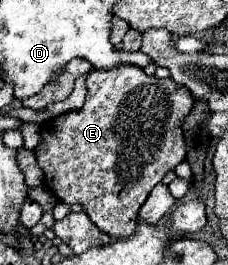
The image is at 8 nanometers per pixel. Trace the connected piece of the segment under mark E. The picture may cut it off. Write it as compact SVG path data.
M134 66L92 70L86 78L86 88L86 104L80 110L60 114L42 124L40 142L34 154L44 172L44 188L48 192L52 192L60 202L82 204L90 220L102 232L112 238L124 238L134 232L138 210L150 190L186 156L182 122L194 104L194 96L186 86L176 84L172 78L146 76L142 68Z

